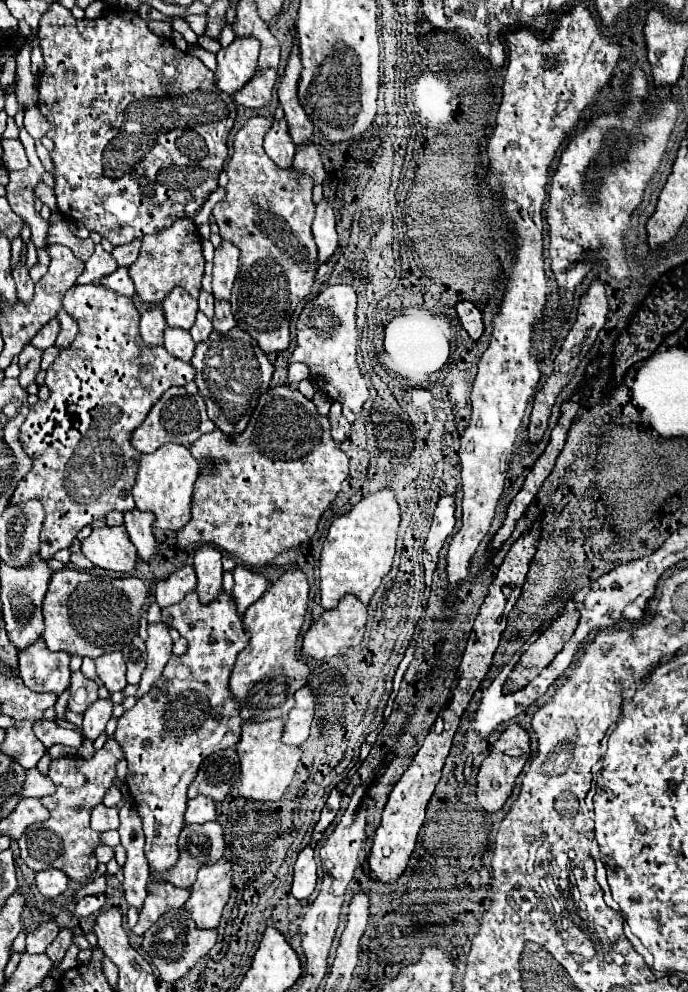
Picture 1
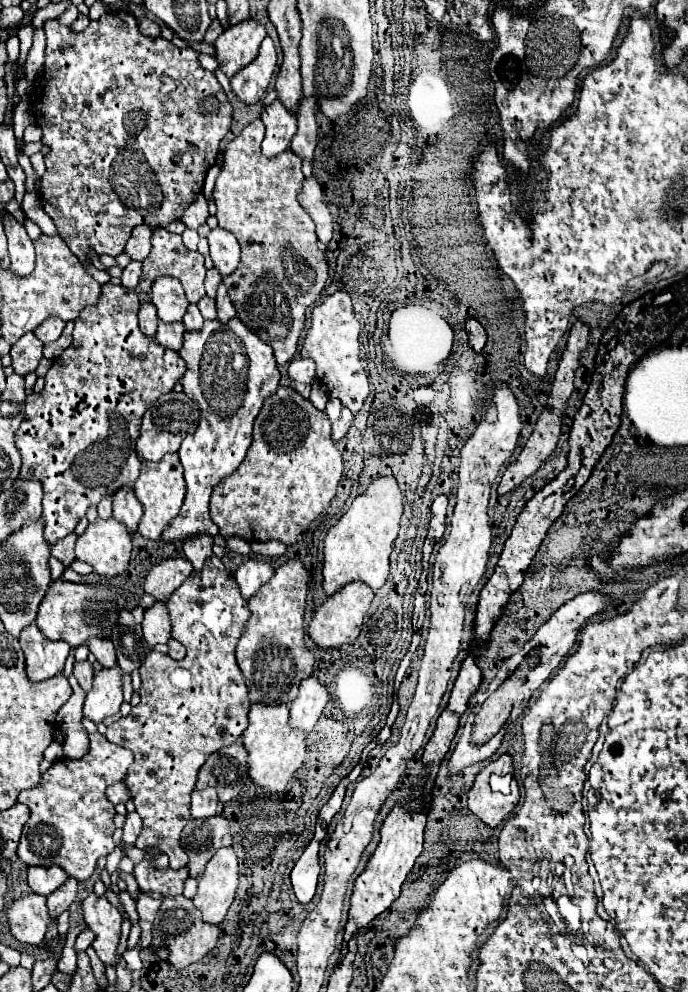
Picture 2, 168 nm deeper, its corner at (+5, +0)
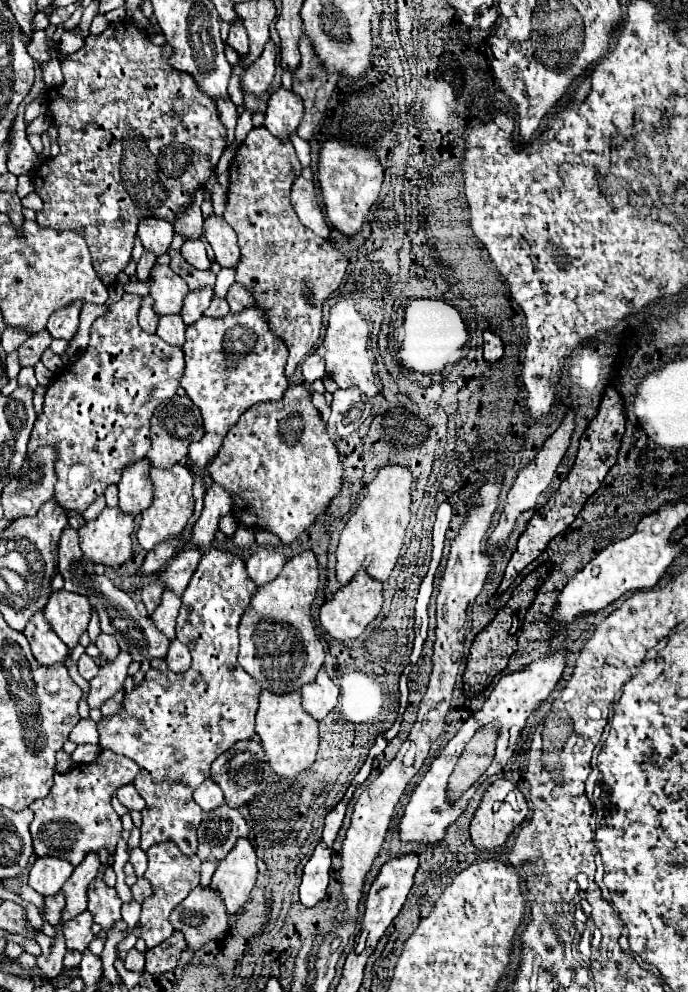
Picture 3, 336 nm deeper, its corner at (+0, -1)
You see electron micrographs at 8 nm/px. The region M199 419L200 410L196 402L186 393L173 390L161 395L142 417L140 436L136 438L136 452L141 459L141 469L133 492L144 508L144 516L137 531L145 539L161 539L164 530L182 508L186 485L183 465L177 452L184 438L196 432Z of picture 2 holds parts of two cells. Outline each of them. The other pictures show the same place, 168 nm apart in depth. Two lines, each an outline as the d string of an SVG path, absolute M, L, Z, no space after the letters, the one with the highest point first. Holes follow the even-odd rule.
M172 390L161 395L142 417L140 436L136 438L138 458L156 462L166 454L178 452L184 438L196 432L199 419L198 405L186 393Z
M177 452L166 454L156 462L141 460L141 469L133 492L144 508L144 516L137 529L138 533L148 540L161 539L164 530L180 512L185 499L186 485L183 465Z

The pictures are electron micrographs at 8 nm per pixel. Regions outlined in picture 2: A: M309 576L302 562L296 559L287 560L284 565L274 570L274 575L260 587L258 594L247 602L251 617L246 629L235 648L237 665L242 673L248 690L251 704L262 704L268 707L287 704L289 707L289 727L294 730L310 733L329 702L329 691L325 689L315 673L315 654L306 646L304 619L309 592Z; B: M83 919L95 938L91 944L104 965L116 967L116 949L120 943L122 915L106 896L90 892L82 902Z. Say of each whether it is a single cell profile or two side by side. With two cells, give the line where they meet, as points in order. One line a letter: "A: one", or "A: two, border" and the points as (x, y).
A: two, border (314, 673), (299, 683), (297, 694), (287, 704)
B: one

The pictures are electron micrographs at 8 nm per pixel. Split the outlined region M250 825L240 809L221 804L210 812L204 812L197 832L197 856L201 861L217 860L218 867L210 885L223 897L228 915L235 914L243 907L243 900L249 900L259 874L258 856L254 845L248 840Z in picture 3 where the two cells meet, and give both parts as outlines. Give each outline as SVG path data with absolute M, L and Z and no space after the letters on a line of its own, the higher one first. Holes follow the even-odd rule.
M226 803L221 804L210 812L204 812L202 823L197 832L198 847L197 856L201 861L217 860L221 861L235 846L237 840L241 837L249 837L250 825L240 809L229 808Z
M241 837L219 861L210 885L223 897L228 915L243 907L243 900L249 900L259 874L258 856L248 837Z

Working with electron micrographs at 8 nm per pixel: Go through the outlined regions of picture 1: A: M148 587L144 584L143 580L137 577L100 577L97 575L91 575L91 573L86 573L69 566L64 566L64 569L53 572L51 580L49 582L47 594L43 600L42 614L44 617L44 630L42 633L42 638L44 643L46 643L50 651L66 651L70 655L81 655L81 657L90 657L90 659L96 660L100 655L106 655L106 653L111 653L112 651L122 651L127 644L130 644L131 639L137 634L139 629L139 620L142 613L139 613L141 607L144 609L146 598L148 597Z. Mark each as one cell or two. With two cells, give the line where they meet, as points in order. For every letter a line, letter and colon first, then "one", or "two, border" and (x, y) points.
A: one

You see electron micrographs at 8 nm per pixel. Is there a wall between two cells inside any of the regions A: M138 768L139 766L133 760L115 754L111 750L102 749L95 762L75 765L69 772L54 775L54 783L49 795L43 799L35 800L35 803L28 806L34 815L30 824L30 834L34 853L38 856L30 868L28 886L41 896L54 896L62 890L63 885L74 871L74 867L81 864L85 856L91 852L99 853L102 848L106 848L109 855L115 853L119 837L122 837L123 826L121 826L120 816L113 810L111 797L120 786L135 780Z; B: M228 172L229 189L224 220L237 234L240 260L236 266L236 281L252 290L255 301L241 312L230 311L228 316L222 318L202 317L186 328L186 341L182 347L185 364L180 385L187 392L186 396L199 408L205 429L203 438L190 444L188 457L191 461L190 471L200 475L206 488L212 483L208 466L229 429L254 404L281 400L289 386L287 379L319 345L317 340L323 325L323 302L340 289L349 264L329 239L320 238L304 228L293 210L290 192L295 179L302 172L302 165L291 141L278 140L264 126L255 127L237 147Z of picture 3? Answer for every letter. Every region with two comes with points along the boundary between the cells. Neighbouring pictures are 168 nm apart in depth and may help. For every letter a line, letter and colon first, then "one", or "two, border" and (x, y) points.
A: two, border (38, 857), (53, 855), (66, 859), (73, 867)
B: two, border (253, 303), (267, 312), (269, 326), (287, 348), (283, 373), (288, 378)

